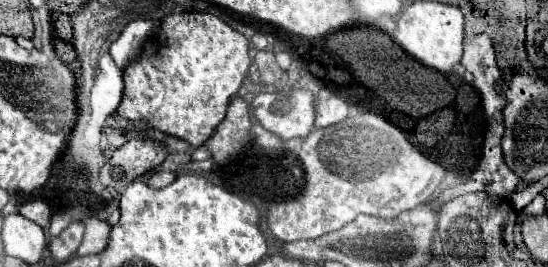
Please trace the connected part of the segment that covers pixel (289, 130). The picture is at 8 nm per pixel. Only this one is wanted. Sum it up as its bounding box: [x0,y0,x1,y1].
[252,88,314,140]

